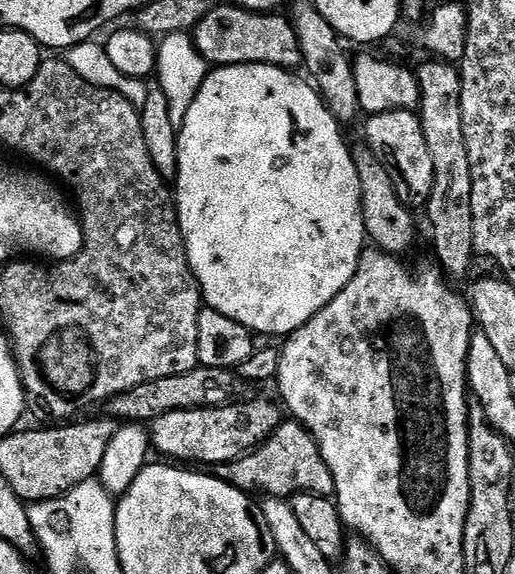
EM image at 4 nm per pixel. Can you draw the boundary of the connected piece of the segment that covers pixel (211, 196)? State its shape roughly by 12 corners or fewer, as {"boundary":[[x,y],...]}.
{"boundary":[[213,67],[178,129],[203,303],[291,336],[366,251],[315,87]]}

